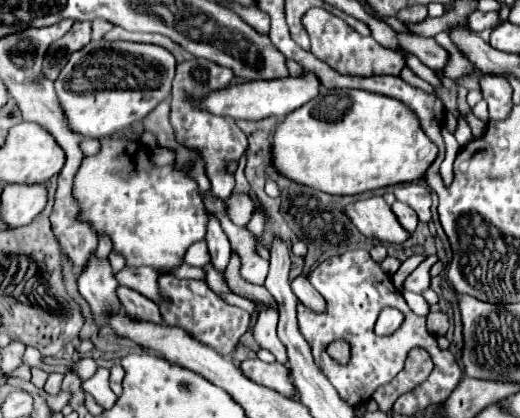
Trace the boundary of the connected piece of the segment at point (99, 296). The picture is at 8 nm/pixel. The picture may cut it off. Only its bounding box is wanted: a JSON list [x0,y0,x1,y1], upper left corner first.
[78,252,120,320]

